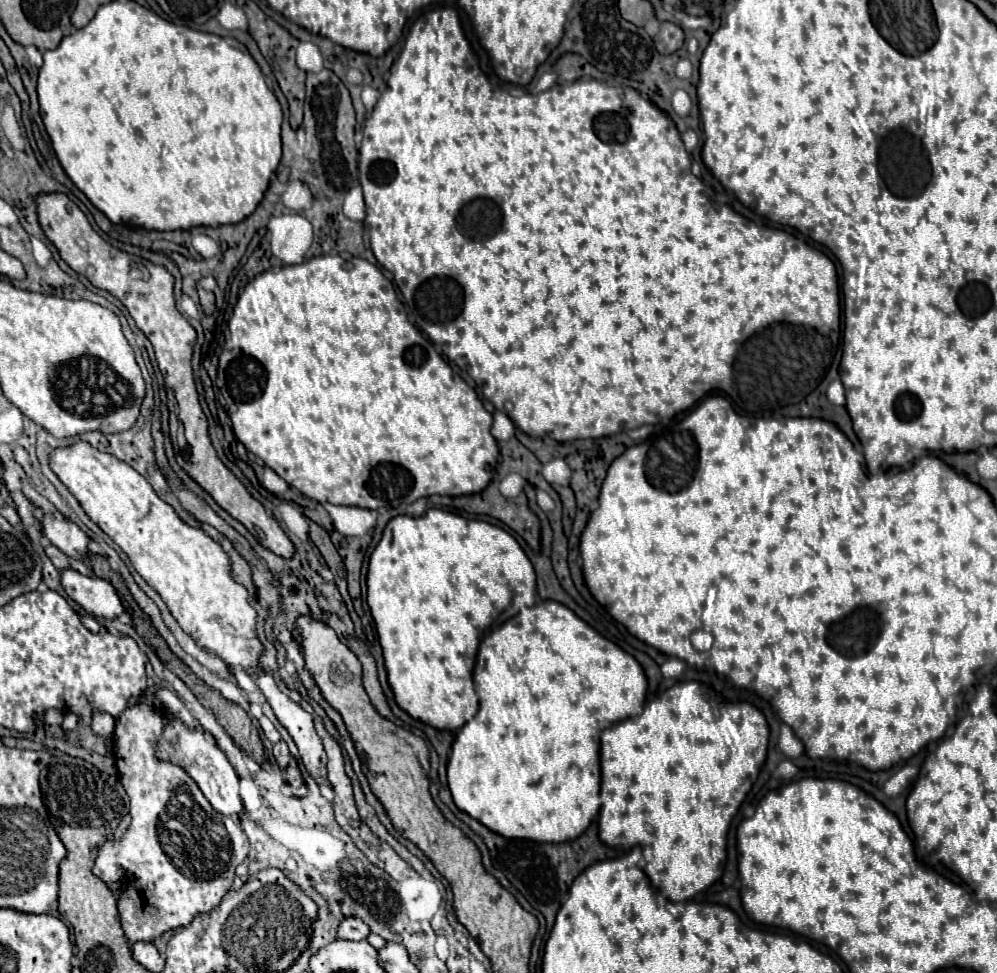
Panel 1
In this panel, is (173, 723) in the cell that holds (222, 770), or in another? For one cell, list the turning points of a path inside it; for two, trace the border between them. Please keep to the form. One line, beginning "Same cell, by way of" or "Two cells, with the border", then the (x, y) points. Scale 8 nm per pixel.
Same cell, by way of (205, 747)

